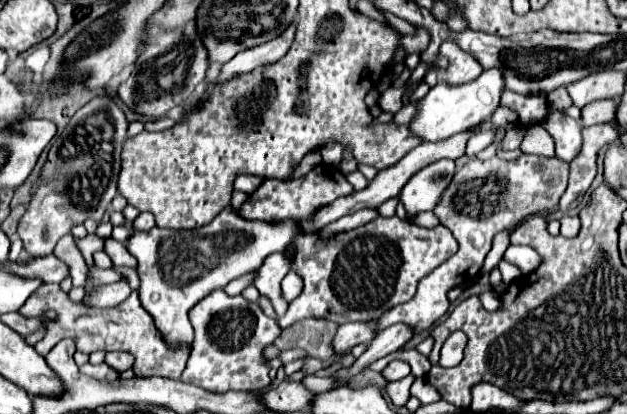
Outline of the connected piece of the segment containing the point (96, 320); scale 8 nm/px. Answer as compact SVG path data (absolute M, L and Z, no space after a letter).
M45 283L39 287L27 303L21 307L21 315L25 317L37 317L45 313L47 309L57 311L57 319L45 321L47 333L45 337L35 345L35 351L39 355L47 355L55 343L61 339L73 339L77 343L77 351L81 353L93 353L93 351L127 351L135 357L133 371L137 377L167 377L167 379L179 379L185 363L187 363L187 351L179 349L173 351L169 345L163 341L161 333L157 327L153 327L151 315L143 309L139 295L133 291L127 301L123 301L119 307L113 309L95 309L87 307L85 303L73 303L69 297L61 291L59 285L55 283Z

